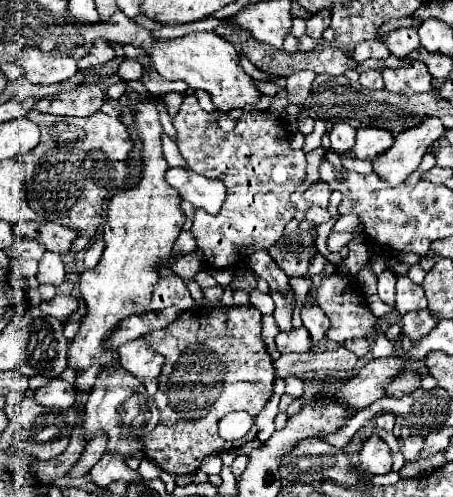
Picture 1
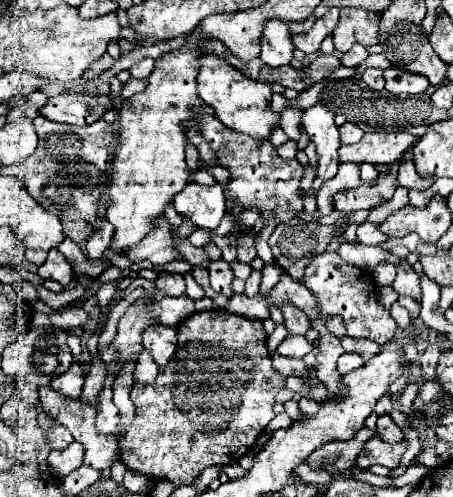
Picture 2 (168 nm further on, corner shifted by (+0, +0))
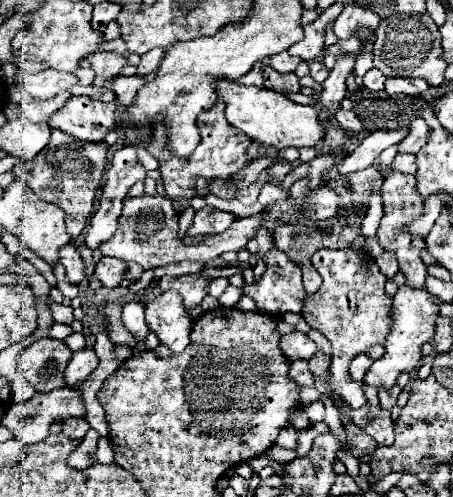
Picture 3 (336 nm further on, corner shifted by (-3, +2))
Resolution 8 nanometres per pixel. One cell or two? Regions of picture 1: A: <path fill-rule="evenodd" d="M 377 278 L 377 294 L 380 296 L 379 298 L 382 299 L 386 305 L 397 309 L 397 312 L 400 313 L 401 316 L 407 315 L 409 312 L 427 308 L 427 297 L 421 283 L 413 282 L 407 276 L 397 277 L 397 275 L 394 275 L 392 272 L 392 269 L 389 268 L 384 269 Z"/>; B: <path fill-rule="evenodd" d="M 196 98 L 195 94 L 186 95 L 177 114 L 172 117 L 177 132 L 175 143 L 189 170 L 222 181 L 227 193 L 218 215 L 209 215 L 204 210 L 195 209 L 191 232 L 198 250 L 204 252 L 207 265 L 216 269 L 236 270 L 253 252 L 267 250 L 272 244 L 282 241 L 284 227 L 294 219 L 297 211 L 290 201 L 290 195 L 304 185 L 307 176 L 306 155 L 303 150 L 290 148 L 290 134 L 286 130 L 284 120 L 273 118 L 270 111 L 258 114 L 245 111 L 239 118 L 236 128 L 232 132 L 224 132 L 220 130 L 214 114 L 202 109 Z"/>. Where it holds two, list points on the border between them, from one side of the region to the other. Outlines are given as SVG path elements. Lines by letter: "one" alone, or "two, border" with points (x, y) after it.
A: two, border (397, 277), (394, 285), (395, 307)
B: one

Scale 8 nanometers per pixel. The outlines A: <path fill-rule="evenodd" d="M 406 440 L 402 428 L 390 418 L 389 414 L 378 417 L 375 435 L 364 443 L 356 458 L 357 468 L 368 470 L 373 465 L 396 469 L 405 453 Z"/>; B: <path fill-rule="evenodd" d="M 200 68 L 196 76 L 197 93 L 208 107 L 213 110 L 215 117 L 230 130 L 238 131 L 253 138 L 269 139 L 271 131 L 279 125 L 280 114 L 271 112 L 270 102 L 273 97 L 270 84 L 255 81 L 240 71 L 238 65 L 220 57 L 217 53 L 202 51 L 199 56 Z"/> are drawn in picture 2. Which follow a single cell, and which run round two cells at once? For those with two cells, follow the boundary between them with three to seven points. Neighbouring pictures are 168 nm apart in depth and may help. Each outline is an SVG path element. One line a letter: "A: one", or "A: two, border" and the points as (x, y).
A: two, border (375, 434), (390, 444), (405, 441)
B: one

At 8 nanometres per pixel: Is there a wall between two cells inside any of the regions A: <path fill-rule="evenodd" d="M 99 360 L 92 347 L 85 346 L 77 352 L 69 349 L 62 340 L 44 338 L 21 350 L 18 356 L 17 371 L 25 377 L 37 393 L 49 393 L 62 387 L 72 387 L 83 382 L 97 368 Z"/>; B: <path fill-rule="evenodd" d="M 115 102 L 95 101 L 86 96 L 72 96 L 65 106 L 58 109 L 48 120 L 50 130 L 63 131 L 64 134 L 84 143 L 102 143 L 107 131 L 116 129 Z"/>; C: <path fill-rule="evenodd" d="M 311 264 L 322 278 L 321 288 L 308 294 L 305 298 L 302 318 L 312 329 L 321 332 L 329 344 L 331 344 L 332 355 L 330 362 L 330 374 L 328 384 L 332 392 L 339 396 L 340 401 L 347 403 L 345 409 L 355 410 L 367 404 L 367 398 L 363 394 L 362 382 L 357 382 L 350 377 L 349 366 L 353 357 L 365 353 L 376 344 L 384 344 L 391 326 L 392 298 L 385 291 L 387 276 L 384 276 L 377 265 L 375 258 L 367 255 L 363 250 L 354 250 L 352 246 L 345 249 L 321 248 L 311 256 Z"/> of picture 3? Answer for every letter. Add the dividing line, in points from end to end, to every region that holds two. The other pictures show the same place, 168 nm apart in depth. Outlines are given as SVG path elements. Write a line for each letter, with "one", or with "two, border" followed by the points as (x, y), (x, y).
A: two, border (73, 351), (64, 369), (66, 385)
B: one
C: one

